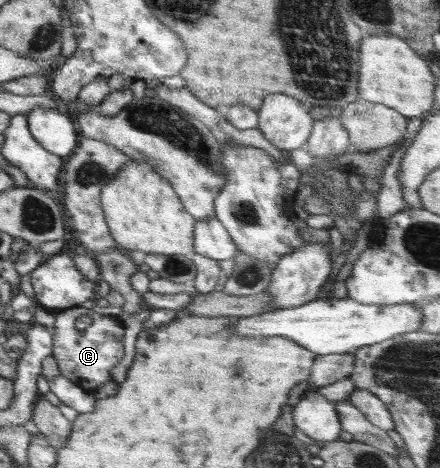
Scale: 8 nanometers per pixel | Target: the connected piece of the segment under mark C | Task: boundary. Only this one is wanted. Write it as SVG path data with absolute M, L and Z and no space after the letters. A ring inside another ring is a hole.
M80 305L57 313L55 318L52 356L57 361L60 375L88 393L94 393L103 387L105 382L112 380L112 368L123 358L124 328L111 316L95 313L92 309ZM83 316L89 316L91 324L78 330L75 328L75 320Z

